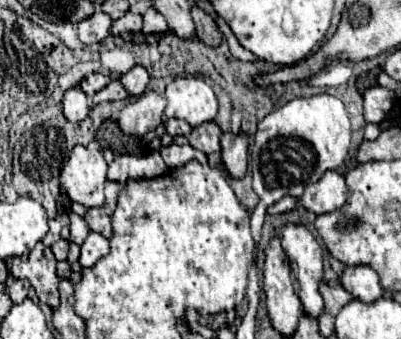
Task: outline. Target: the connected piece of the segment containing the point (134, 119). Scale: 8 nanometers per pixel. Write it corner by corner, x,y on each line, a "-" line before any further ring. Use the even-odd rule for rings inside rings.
156,91
142,93
134,103
128,103
120,113
120,129
128,135
144,137
146,133
154,131
164,117
166,99

